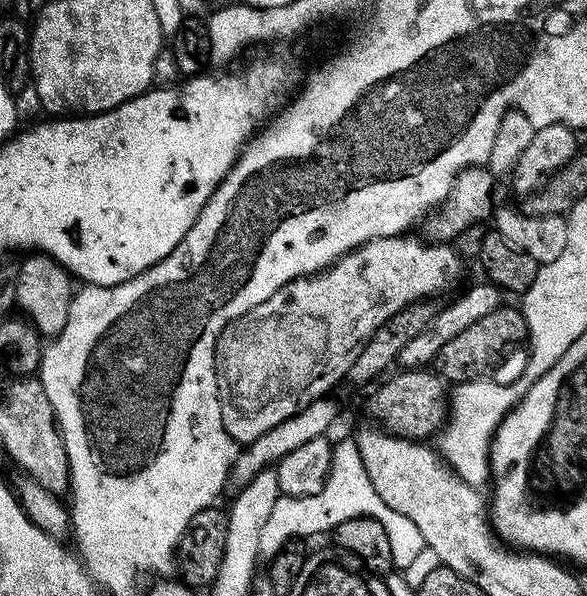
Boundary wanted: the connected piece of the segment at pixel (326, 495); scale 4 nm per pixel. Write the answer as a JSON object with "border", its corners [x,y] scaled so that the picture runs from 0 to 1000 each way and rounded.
{"border":[[[608,738],[574,742],[569,747],[569,775],[562,785],[559,804],[538,831],[523,834],[482,834],[477,832],[450,883],[443,893],[441,936],[458,938],[468,935],[480,916],[503,904],[523,904],[540,894],[560,896],[579,878],[593,871],[630,867],[651,878],[661,896],[661,911],[666,913],[666,930],[671,950],[676,956],[692,956],[695,948],[710,936],[712,928],[724,918],[721,899],[710,889],[709,881],[693,866],[661,851],[647,831],[641,831],[641,817],[630,814],[627,790],[613,767]]]}

